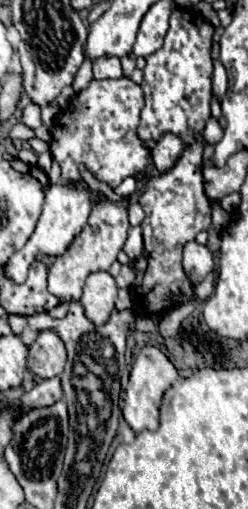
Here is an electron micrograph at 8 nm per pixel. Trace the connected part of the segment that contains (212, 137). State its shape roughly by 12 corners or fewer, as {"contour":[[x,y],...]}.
{"contour":[[213,116],[207,120],[202,136],[215,145],[223,137],[223,129]]}

